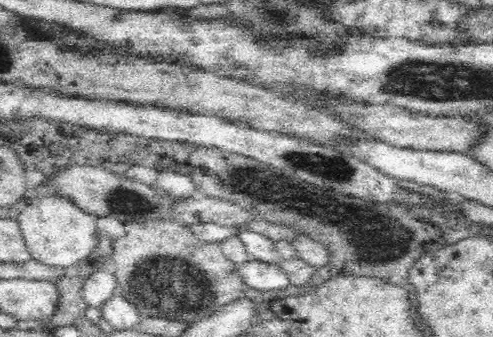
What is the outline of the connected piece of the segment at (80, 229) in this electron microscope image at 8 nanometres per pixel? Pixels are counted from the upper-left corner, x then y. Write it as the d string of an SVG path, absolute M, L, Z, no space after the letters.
M57 195L41 199L35 197L26 202L25 208L16 217L34 259L48 265L74 268L77 261L94 260L93 252L97 253L96 247L100 245L98 219L100 216L80 208L72 198Z

